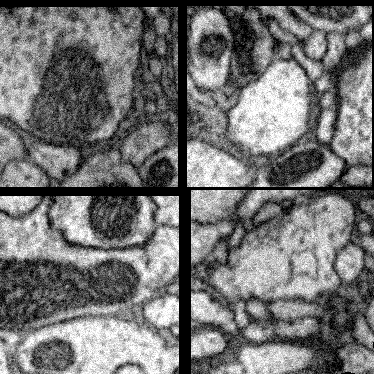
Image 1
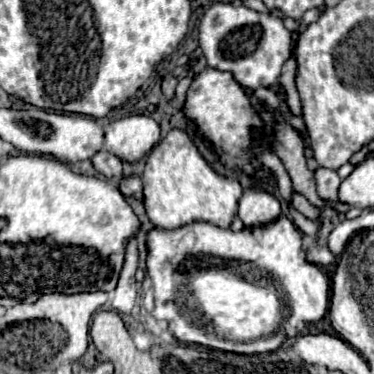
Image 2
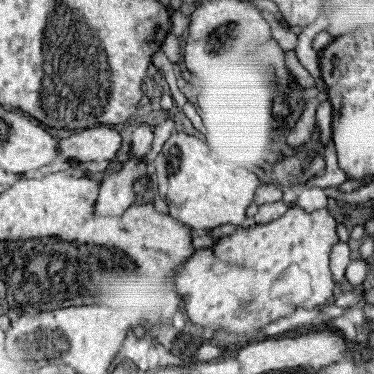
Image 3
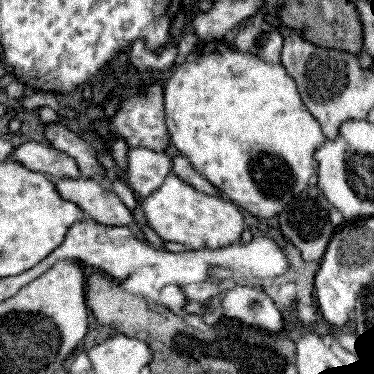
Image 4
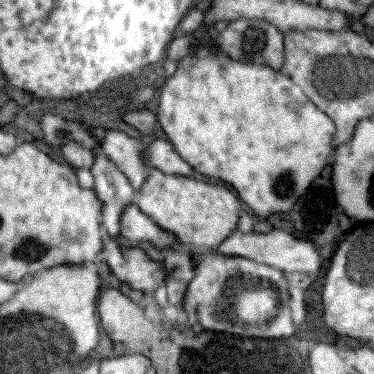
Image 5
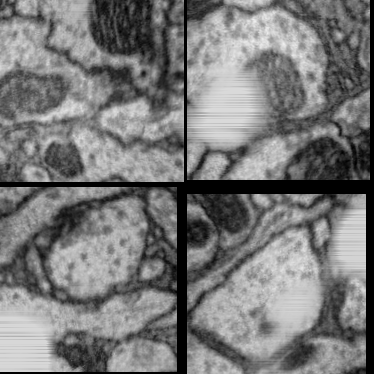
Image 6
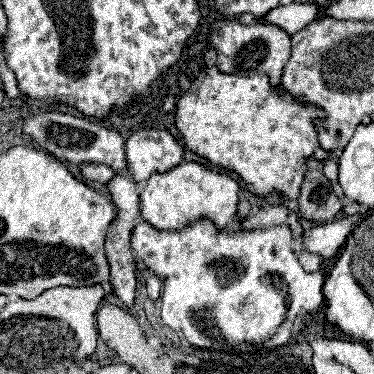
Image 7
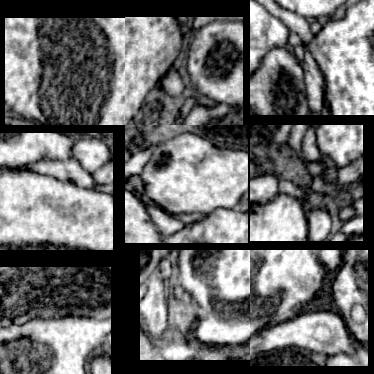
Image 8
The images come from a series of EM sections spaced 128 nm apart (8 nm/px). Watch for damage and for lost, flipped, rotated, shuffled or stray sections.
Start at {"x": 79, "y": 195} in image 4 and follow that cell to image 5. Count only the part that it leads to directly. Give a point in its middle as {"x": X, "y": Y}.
{"x": 137, "y": 227}

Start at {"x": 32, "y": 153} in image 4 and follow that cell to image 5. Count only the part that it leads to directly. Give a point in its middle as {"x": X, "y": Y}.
{"x": 79, "y": 157}

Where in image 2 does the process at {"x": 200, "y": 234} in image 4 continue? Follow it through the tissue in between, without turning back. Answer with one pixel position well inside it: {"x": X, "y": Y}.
{"x": 180, "y": 181}

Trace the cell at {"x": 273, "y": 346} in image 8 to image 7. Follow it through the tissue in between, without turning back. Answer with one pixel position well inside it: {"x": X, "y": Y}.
{"x": 355, "y": 354}

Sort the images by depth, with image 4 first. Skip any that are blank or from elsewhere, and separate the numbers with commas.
4, 5, 7, 2, 8, 3, 1, 6

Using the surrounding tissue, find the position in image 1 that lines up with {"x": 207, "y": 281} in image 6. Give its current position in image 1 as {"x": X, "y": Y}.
{"x": 212, "y": 94}

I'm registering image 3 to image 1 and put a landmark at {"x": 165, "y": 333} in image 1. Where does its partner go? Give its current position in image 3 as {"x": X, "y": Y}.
{"x": 165, "y": 329}

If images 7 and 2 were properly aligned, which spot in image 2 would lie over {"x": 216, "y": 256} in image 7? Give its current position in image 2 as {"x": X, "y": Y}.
{"x": 216, "y": 259}

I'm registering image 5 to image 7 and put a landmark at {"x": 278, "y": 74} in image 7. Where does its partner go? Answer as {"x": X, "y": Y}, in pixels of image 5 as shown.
{"x": 276, "y": 73}

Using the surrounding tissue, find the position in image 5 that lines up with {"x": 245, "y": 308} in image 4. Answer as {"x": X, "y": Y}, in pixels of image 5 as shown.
{"x": 240, "y": 307}

